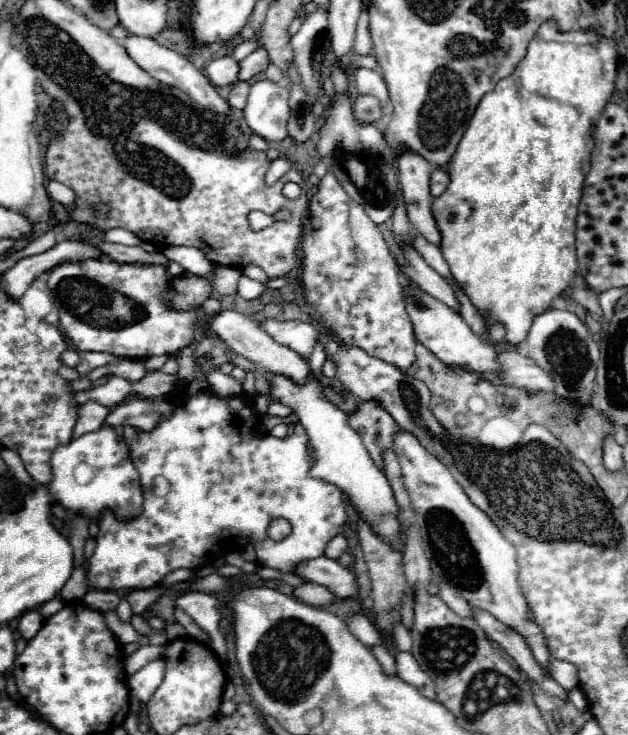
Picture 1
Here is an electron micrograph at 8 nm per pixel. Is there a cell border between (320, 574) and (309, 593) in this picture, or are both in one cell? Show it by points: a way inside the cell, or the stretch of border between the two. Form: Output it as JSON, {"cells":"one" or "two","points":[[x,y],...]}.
{"cells":"two","points":[[304,581],[314,582],[315,584],[326,586],[329,590],[331,590],[332,593],[335,593],[337,600]]}

